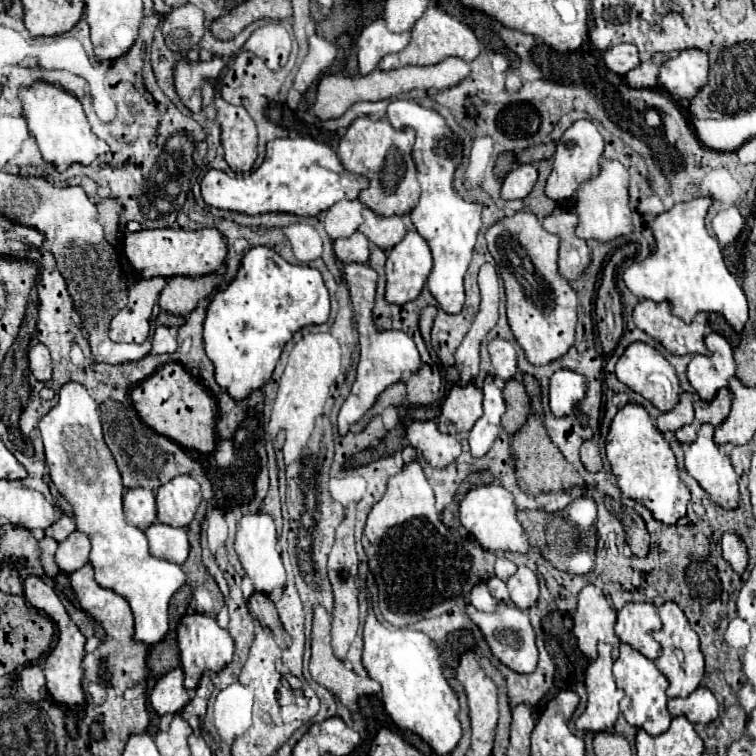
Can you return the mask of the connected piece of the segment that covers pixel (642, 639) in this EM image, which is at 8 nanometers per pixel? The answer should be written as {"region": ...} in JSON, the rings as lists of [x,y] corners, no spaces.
{"region":[[[626,604],[618,612],[616,634],[620,642],[630,644],[650,660],[660,656],[660,644],[652,638],[652,632],[658,632],[660,628],[662,624],[654,604]]]}

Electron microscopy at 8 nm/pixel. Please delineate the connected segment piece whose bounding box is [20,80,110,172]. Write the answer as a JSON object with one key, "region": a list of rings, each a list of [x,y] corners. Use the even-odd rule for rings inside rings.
{"region":[[[42,80],[34,82],[32,86],[20,90],[20,102],[28,120],[28,130],[36,138],[44,160],[54,162],[60,172],[64,172],[72,162],[90,166],[98,156],[110,150],[110,146],[92,132],[80,100],[62,86]]]}

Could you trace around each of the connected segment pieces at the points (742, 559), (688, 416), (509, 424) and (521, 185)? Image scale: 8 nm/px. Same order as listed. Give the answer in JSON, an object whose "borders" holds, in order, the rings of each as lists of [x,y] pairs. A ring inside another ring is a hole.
{"borders":[[[[724,533],[721,539],[722,554],[738,574],[744,574],[749,556],[744,541],[735,534]]],[[[688,392],[680,394],[680,402],[676,408],[658,416],[660,432],[668,432],[668,430],[676,432],[682,426],[688,426],[692,422],[694,422],[694,406],[692,406],[692,396]]],[[[518,380],[506,382],[504,400],[506,400],[506,414],[502,416],[502,426],[508,434],[516,434],[530,414],[530,398],[526,394],[524,384]]],[[[520,164],[516,166],[502,184],[502,198],[504,200],[516,200],[516,198],[526,198],[530,190],[534,188],[534,182],[538,178],[536,166],[534,164]]]]}

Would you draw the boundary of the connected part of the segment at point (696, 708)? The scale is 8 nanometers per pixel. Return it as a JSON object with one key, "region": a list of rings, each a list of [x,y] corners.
{"region":[[[704,686],[696,688],[686,698],[672,698],[668,710],[672,716],[686,716],[692,724],[710,724],[718,718],[718,702]]]}

